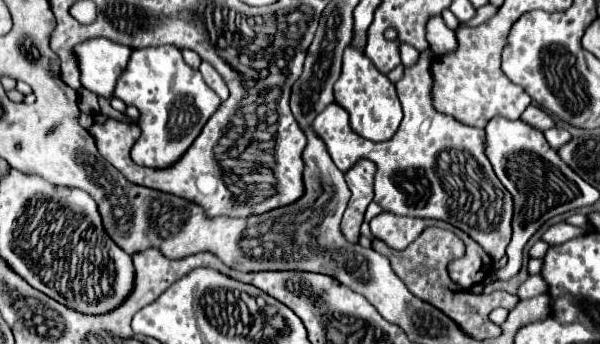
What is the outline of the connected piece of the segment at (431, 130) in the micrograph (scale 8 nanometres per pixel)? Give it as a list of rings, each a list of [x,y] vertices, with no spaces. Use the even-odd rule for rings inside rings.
[[[425,50],[421,62],[405,68],[405,76],[395,84],[405,116],[391,140],[371,142],[361,138],[349,126],[349,112],[339,104],[329,104],[311,122],[311,130],[325,142],[327,152],[339,170],[349,170],[359,158],[369,158],[377,164],[373,200],[385,212],[445,220],[469,234],[497,262],[505,256],[505,248],[511,242],[511,194],[495,176],[485,154],[485,130],[465,126],[449,114],[435,110],[429,60],[431,50]]]

